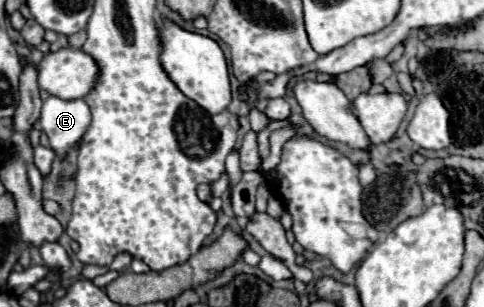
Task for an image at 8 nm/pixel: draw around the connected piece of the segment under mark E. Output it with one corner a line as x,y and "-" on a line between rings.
50,95
42,103
40,127
48,135
50,147
56,151
56,155
66,157
66,153
80,143
88,125
90,109
84,99
64,101

